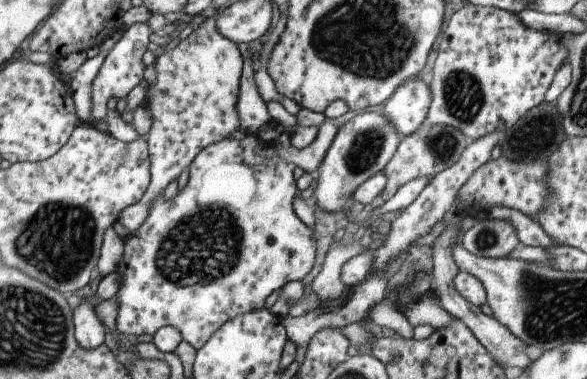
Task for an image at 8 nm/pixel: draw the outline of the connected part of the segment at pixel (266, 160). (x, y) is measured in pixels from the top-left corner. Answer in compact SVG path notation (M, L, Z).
M324 120L316 128L318 130L313 141L301 149L294 148L291 145L287 130L281 124L273 121L255 134L247 133L242 141L225 138L199 151L188 167L189 179L186 186L182 190L178 189L171 201L163 201L162 195L153 200L144 222L135 231L125 234L123 237L122 256L117 267L120 284L115 295L119 307L115 315L114 325L118 333L132 333L136 336L143 333L153 335L160 327L173 326L178 329L183 341L198 350L203 347L211 334L225 322L252 311L263 310L263 303L272 291L280 289L287 281L301 281L309 273L313 267L313 261L315 261L315 238L313 237L314 232L301 223L291 206L292 199L296 195L293 169L299 167L304 172L315 173L338 130L329 121Z

